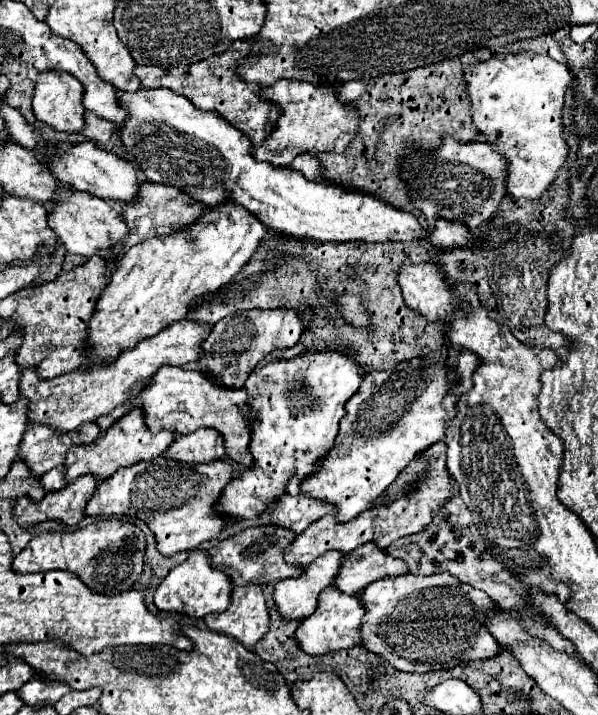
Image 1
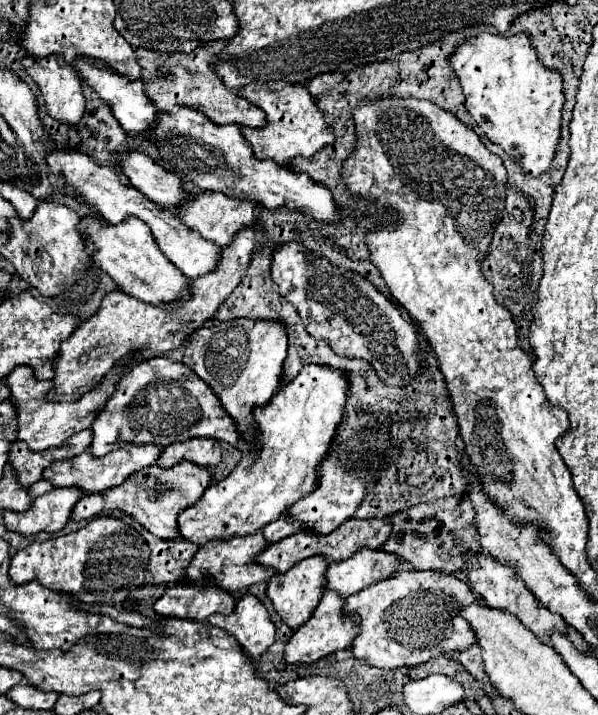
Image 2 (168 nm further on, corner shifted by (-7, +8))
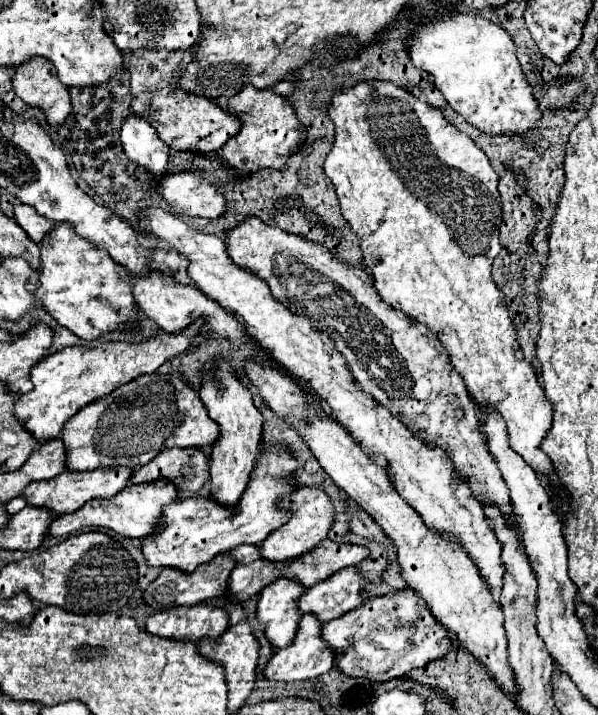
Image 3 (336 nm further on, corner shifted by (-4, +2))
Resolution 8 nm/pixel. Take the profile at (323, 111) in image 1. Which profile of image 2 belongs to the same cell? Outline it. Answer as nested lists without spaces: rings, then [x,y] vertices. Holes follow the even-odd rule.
[[[251,83],[237,91],[247,101],[261,107],[267,115],[267,127],[249,129],[243,127],[243,137],[253,147],[257,159],[273,159],[279,165],[289,165],[295,157],[311,157],[323,147],[335,143],[335,133],[325,121],[323,111],[317,105],[317,99],[307,91],[303,83]]]

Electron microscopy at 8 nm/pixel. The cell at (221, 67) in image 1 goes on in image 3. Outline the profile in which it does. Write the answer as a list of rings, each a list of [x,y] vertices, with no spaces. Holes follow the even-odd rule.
[[[140,49],[132,53],[130,75],[132,75],[132,111],[144,117],[160,135],[164,143],[174,151],[212,153],[218,151],[232,135],[240,131],[240,121],[230,113],[222,111],[216,101],[184,93],[176,81],[184,67],[192,61],[190,51],[168,51],[168,49]]]

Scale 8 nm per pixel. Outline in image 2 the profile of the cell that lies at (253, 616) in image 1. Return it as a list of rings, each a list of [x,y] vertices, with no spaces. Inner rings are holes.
[[[245,593],[231,615],[215,613],[209,617],[209,623],[231,633],[251,659],[257,659],[273,645],[277,631],[265,605],[253,593]]]

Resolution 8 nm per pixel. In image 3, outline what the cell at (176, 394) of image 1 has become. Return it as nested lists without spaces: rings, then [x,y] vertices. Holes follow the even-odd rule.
[[[178,373],[142,375],[80,409],[62,429],[66,469],[70,471],[94,471],[112,465],[136,469],[164,449],[204,447],[212,445],[216,437],[218,425],[208,417],[198,393]]]

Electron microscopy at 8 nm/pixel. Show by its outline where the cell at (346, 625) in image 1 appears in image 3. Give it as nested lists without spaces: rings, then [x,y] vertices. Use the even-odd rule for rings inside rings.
[[[302,617],[292,647],[280,649],[272,655],[272,659],[264,667],[264,677],[270,681],[290,683],[290,681],[314,679],[314,677],[320,677],[322,673],[330,671],[334,667],[334,661],[332,661],[332,653],[328,653],[328,647],[324,645],[324,641],[320,641],[320,629],[322,629],[322,625],[316,621],[316,617]]]

